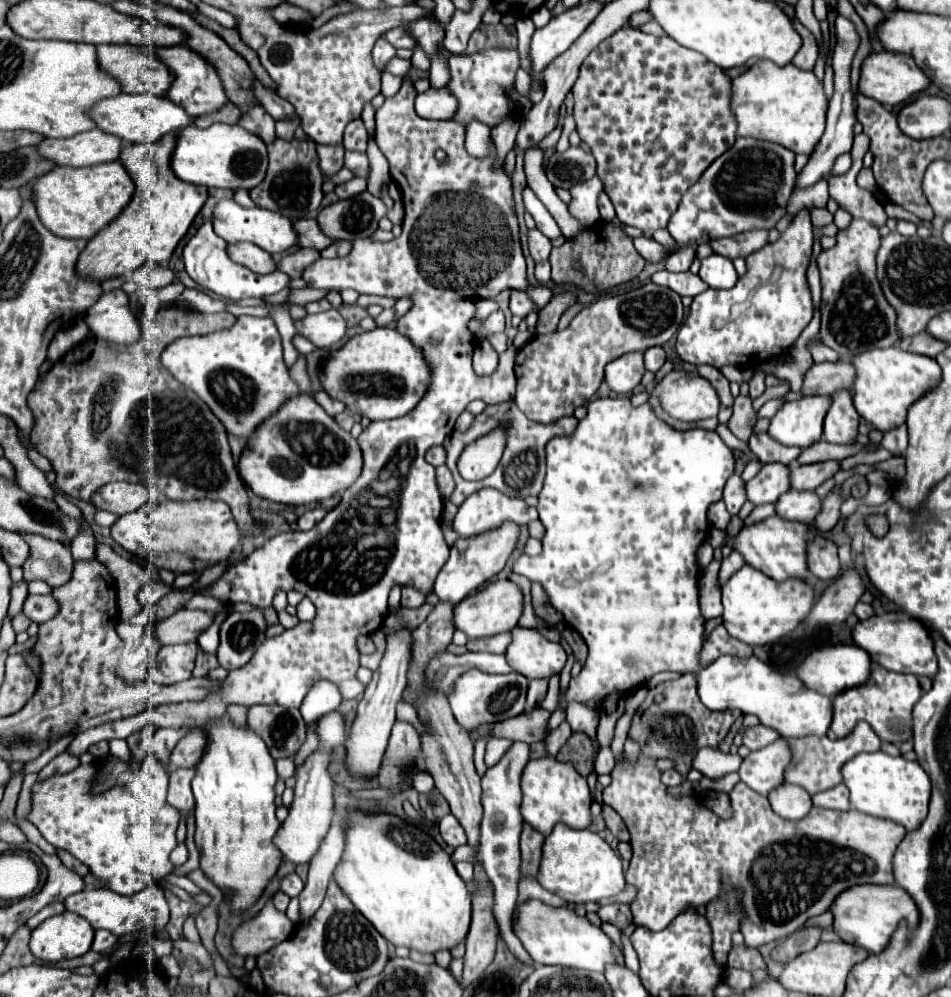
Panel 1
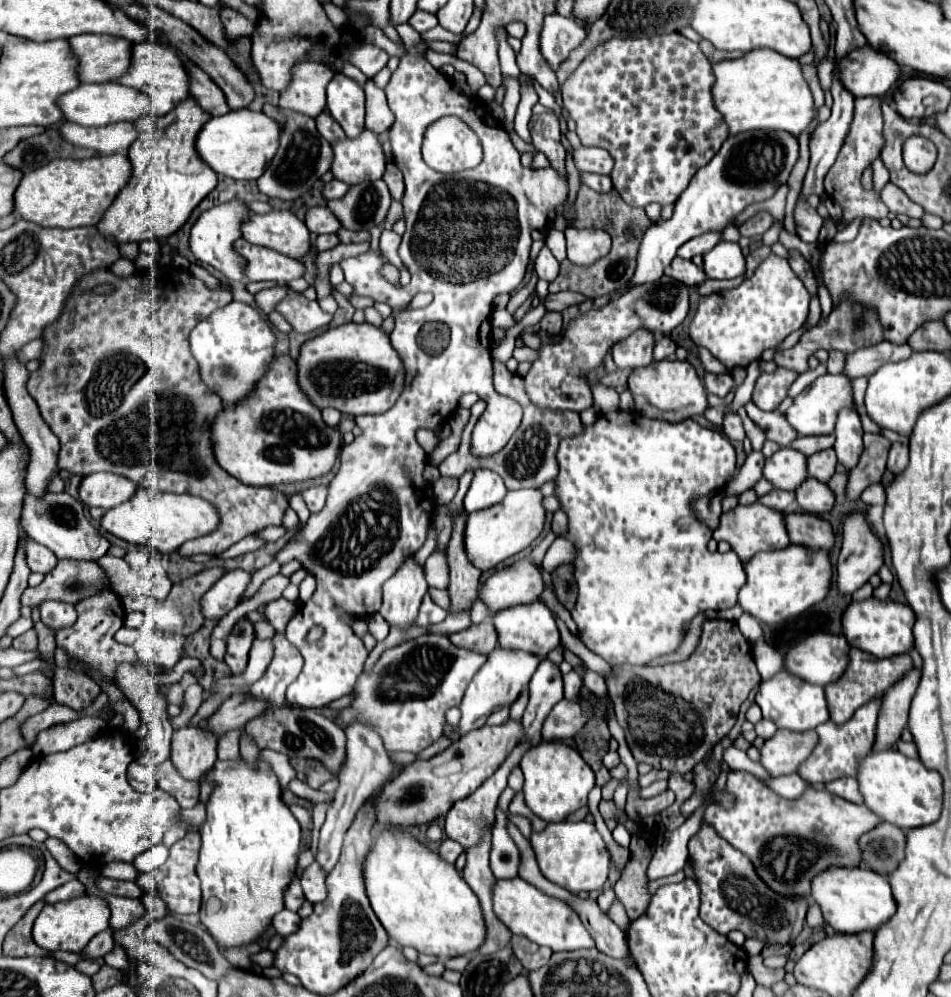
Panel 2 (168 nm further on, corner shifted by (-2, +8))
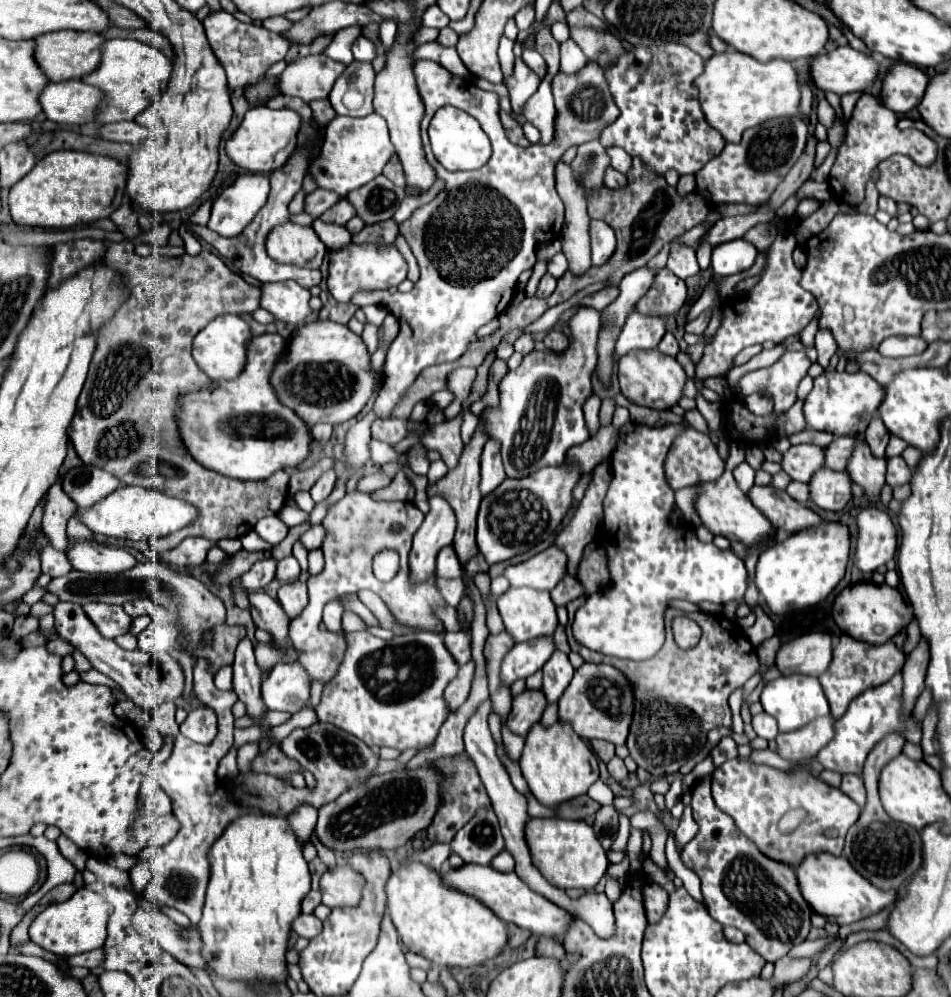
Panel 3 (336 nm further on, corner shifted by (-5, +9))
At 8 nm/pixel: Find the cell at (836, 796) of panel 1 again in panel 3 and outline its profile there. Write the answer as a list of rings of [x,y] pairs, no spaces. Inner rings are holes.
[[[846,774],[846,776],[842,778],[840,790],[842,790],[846,796],[850,796],[858,806],[864,806],[864,802],[866,802],[866,790],[864,790],[864,782],[862,782],[860,776],[856,776],[856,774]]]

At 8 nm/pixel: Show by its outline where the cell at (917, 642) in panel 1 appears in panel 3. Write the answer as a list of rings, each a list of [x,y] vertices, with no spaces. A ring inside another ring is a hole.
[[[860,582],[846,586],[832,604],[832,618],[838,624],[838,628],[844,634],[850,634],[856,640],[880,644],[886,640],[892,640],[896,632],[908,626],[910,612],[906,608],[906,602],[902,594],[896,588],[890,588],[888,584],[872,584],[872,582]]]

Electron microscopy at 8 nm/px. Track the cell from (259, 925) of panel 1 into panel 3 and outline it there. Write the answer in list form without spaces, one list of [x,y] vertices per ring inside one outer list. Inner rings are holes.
[[[300,914],[300,918],[294,922],[294,932],[310,940],[322,932],[322,920],[318,920],[314,914]]]

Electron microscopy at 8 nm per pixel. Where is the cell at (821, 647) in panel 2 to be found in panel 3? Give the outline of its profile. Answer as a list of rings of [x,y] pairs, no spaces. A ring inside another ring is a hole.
[[[810,632],[780,646],[776,668],[784,674],[820,676],[832,662],[832,640],[826,632]]]

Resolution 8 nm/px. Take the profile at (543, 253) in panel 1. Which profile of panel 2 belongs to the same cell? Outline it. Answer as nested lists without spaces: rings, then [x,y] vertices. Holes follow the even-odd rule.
[[[543,247],[535,259],[535,273],[547,281],[553,281],[559,271],[559,261],[553,257],[549,247]]]

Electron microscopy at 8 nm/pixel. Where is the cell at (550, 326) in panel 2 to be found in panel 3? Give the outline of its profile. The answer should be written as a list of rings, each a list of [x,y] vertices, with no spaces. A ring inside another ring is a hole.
[[[550,330],[546,336],[544,336],[544,346],[550,350],[550,352],[556,352],[556,354],[562,354],[566,348],[568,348],[568,336],[558,332],[558,330]]]

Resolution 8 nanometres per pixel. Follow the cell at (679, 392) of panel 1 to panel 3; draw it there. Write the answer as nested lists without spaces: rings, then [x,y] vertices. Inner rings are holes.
[[[630,350],[626,356],[618,360],[618,382],[624,398],[638,406],[668,410],[678,404],[682,396],[682,388],[686,384],[686,372],[676,362],[676,358],[662,354],[660,350]]]

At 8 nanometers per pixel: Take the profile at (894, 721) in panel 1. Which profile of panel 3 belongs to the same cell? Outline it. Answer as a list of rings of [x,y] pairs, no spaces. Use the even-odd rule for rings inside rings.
[[[842,634],[838,646],[834,648],[832,662],[830,662],[828,670],[820,676],[820,684],[824,688],[828,702],[830,702],[832,716],[840,718],[846,712],[848,704],[858,694],[862,694],[868,688],[876,688],[876,686],[888,682],[892,678],[892,674],[896,674],[902,668],[904,660],[906,660],[906,656],[892,642],[870,646],[868,642],[860,642],[860,640],[850,638],[848,634]]]

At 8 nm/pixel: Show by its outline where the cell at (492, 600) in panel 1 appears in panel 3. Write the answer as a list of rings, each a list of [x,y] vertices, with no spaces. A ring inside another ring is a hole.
[[[550,546],[522,564],[508,566],[504,576],[510,580],[512,586],[552,590],[566,576],[566,562],[566,552],[558,546]]]

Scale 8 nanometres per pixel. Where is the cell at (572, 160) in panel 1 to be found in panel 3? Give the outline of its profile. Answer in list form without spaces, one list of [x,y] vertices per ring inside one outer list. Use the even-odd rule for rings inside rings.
[[[608,148],[608,156],[610,156],[610,162],[612,162],[612,168],[616,168],[618,172],[628,172],[632,168],[632,156],[622,150],[622,148]]]

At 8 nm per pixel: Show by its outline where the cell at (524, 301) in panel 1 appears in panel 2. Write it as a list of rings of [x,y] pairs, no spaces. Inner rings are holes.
[[[563,291],[563,293],[549,293],[543,301],[543,307],[547,311],[563,311],[569,305],[577,305],[585,301],[585,297],[581,297],[579,293],[571,293],[571,291]]]

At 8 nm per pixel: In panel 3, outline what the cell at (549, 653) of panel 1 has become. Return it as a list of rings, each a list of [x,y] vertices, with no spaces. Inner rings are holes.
[[[510,588],[498,598],[498,610],[506,630],[516,642],[552,636],[558,624],[550,592],[532,588]]]

